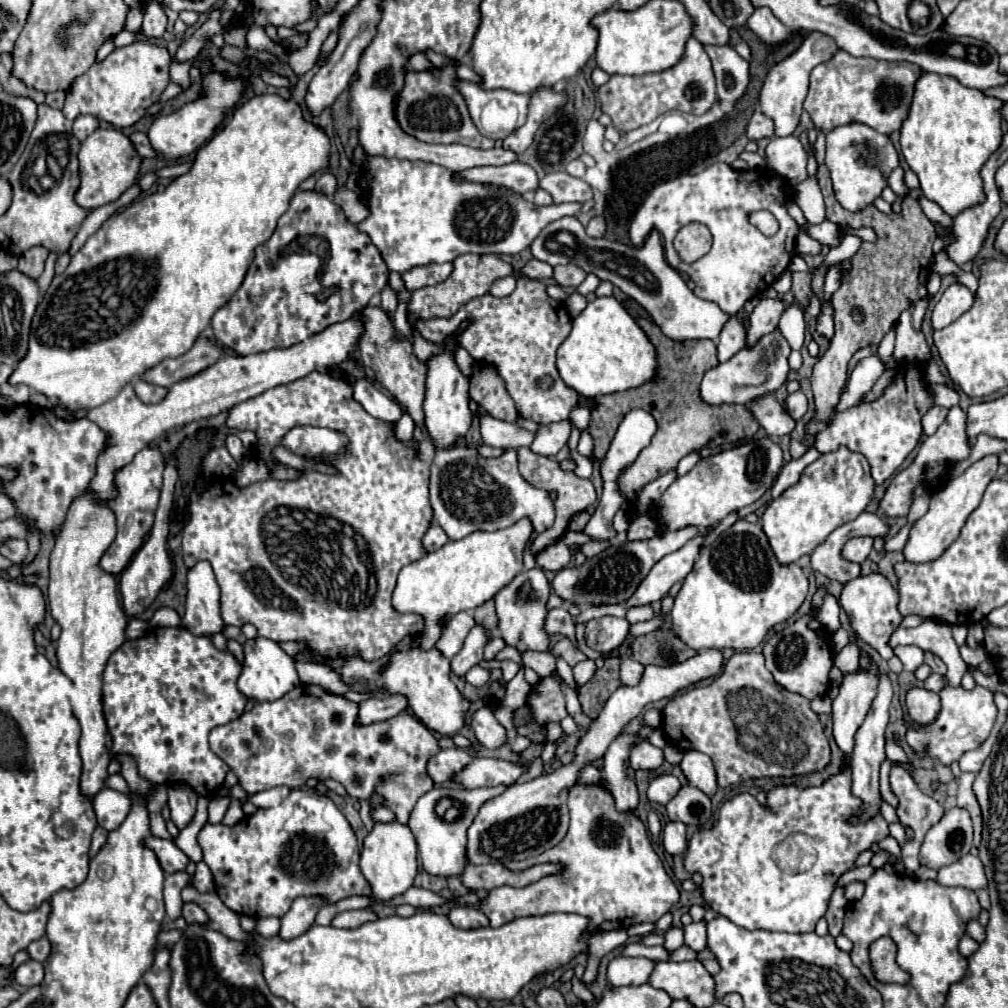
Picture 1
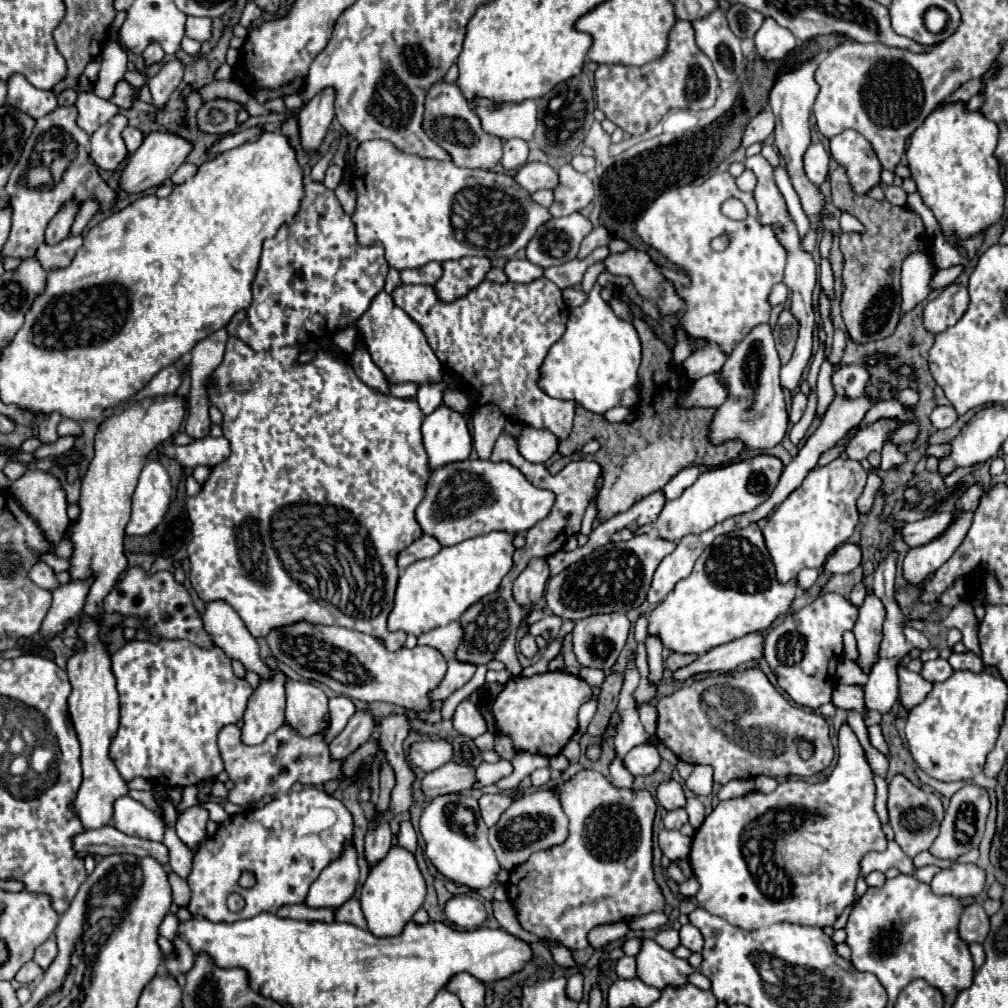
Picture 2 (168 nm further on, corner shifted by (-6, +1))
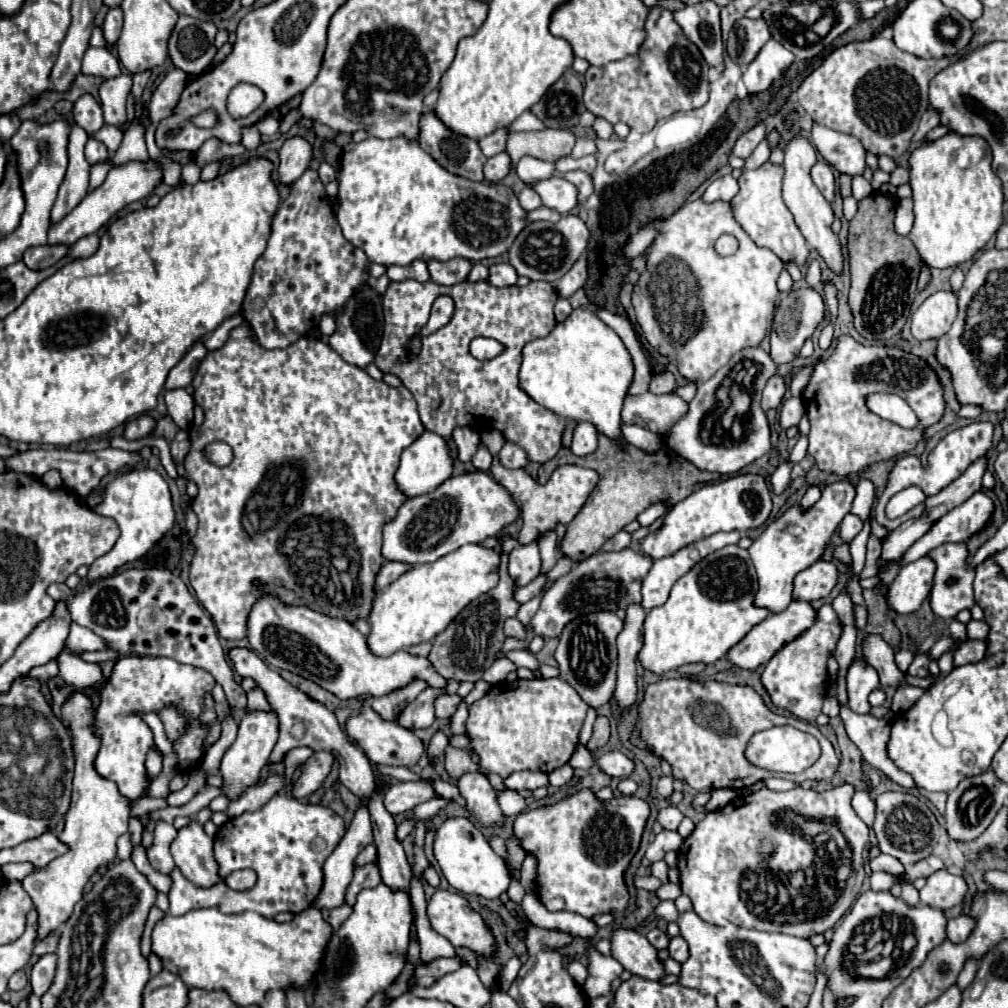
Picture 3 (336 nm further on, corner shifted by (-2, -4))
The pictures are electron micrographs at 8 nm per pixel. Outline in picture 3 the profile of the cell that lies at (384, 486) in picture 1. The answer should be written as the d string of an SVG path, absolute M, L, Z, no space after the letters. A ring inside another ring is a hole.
M242 323L240 327L232 329L228 341L220 349L208 353L208 357L200 363L200 369L196 371L192 387L196 393L196 403L202 405L206 419L200 427L190 429L190 451L184 459L186 479L198 485L198 495L192 501L192 509L198 515L198 531L194 537L196 555L190 565L190 583L204 609L212 615L220 637L228 641L236 641L236 637L246 637L248 609L254 605L256 597L260 597L260 591L252 585L254 579L260 579L264 583L264 589L276 593L284 603L292 605L306 603L310 609L316 609L318 613L346 621L354 621L356 617L368 617L372 601L376 597L376 593L372 593L372 581L384 563L384 559L380 557L382 545L380 533L382 527L396 515L396 509L406 501L404 495L396 489L394 473L398 469L402 451L424 433L424 425L418 417L412 393L404 385L390 387L384 381L372 379L364 369L346 363L336 351L328 349L328 345L322 339L300 337L298 341L284 349L264 349L248 323ZM214 441L224 441L232 447L234 459L230 461L230 465L218 467L206 459L204 451Z

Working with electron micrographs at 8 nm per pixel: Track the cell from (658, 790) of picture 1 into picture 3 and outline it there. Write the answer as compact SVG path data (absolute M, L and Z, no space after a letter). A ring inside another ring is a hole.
M668 805L666 809L662 809L658 813L658 823L662 825L662 829L668 829L668 831L676 831L682 819L684 819L684 815L672 805Z

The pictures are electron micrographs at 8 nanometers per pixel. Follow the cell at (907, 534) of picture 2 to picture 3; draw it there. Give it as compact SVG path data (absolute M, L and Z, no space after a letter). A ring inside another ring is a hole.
M978 491L974 493L970 499L966 499L962 503L962 507L954 507L950 509L936 525L932 525L932 529L920 537L904 555L900 565L908 565L920 557L924 557L928 553L928 549L934 549L936 545L942 545L944 541L968 541L972 535L984 531L994 515L994 501Z

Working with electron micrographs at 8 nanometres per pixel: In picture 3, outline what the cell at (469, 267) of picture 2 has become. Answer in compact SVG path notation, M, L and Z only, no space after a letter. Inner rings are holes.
M454 257L454 259L444 261L444 263L436 261L436 259L428 261L430 279L436 281L438 285L456 285L456 283L464 281L470 267L472 267L472 263L468 259L462 259L462 257Z

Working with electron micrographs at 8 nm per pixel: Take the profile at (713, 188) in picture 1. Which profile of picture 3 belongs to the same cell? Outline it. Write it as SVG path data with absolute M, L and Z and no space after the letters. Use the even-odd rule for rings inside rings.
M700 199L698 201L692 201L692 203L686 203L682 209L678 209L672 217L668 219L662 219L662 221L654 221L652 227L660 229L662 233L654 239L654 245L652 249L648 251L648 261L646 261L646 269L642 271L638 283L634 285L634 291L632 291L632 305L634 305L634 311L636 311L636 319L638 319L638 325L642 327L644 331L644 337L648 339L648 343L662 355L666 357L670 363L676 363L680 375L690 381L690 383L702 383L706 379L710 379L720 367L724 367L734 353L742 351L744 347L760 347L760 343L764 341L770 325L772 325L772 317L774 317L774 311L776 311L776 301L778 301L778 287L776 287L776 279L782 271L782 261L770 251L770 249L764 249L764 247L758 247L746 233L744 229L740 229L740 225L736 225L736 219L732 217L732 209L728 209L728 203L726 201L716 201L716 203L702 203ZM720 235L734 235L738 239L738 251L730 257L720 257L714 249L714 243Z

